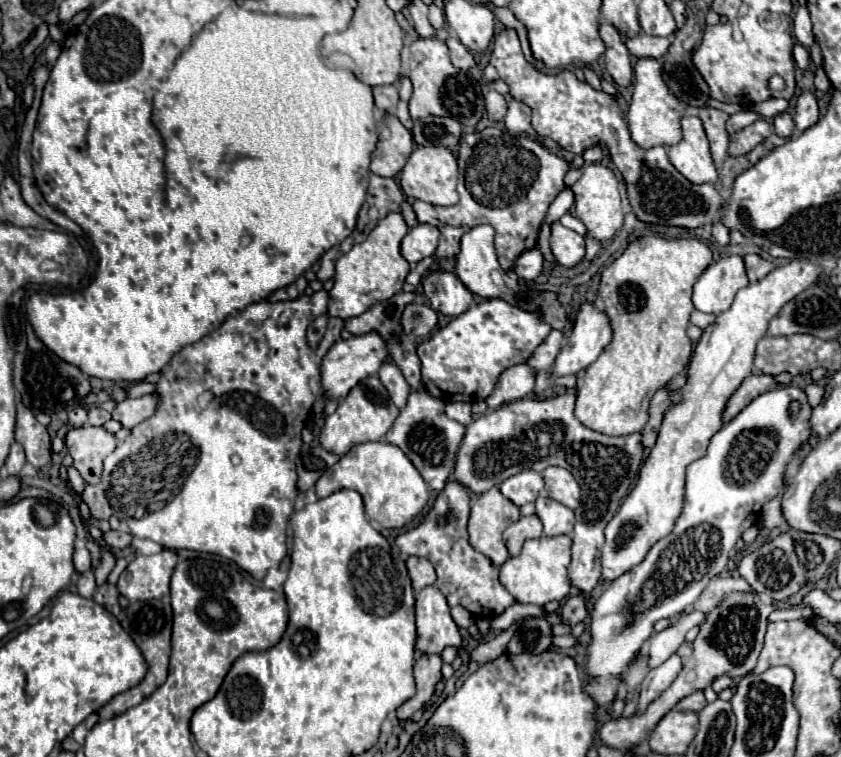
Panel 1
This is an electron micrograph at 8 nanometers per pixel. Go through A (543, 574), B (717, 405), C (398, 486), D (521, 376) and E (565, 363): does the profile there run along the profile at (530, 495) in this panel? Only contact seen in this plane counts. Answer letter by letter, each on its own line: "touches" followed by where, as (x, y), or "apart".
A: apart
B: apart
C: apart
D: apart
E: apart

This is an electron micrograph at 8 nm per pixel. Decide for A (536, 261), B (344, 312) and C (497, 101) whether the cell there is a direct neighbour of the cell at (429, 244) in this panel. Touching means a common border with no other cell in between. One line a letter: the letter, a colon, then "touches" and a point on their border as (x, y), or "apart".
A: apart
B: touches (400, 249)
C: apart

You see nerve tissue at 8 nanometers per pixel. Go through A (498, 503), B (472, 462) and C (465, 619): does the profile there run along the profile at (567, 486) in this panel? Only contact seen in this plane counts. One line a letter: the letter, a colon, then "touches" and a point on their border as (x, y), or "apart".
A: apart
B: touches (573, 477)
C: apart

